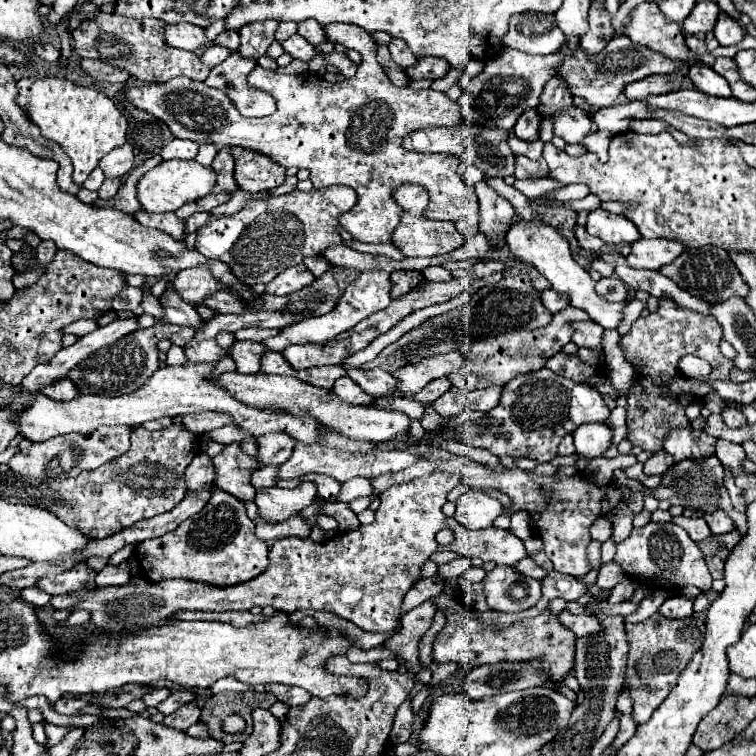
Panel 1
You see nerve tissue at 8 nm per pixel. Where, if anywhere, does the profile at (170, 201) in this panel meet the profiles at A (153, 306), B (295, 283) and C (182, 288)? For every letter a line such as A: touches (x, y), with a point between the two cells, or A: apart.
A: apart
B: apart
C: apart

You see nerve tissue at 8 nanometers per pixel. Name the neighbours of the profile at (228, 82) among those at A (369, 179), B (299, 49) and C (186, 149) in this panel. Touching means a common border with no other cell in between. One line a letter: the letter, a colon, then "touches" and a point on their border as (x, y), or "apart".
A: touches (253, 87)
B: apart
C: apart

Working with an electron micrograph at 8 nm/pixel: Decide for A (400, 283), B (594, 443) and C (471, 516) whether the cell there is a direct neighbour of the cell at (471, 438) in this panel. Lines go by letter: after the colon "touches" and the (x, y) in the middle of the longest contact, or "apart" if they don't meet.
A: apart
B: touches (586, 423)
C: apart

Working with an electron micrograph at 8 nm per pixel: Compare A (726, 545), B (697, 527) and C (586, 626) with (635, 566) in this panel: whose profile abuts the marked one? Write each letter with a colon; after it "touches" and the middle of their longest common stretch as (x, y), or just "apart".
A: touches (704, 560)
B: touches (685, 531)
C: apart

